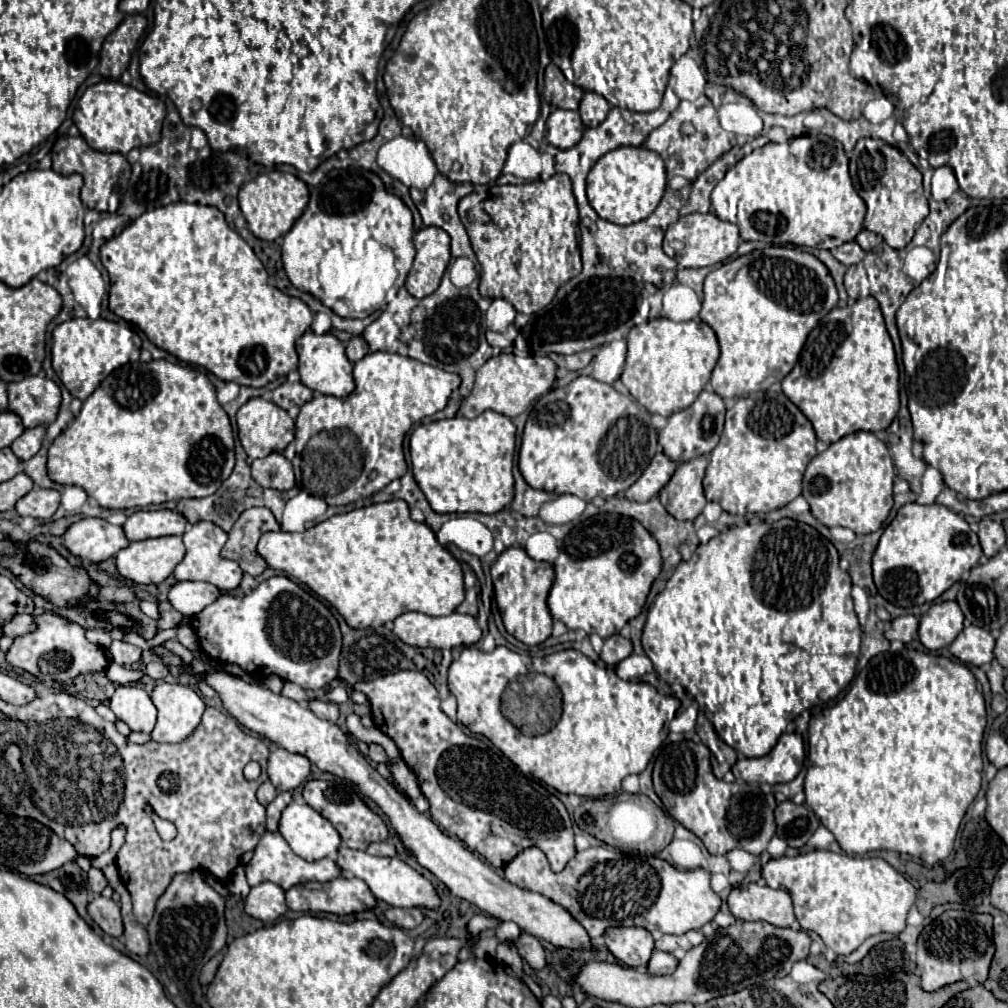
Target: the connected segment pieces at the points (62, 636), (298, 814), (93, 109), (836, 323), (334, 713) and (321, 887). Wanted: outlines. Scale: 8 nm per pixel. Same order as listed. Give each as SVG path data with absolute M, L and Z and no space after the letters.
M50 611L36 615L34 623L36 623L36 629L32 633L16 637L12 647L8 649L6 661L12 667L24 669L36 675L40 681L66 681L80 673L106 669L108 659L104 655L104 649L98 645L92 645L86 639L86 631L78 623L68 621L66 617L50 613Z
M290 803L290 807L282 811L280 833L292 851L306 861L318 861L336 855L342 845L334 825L306 803Z
M100 81L84 91L74 111L74 125L86 143L102 153L122 153L126 155L134 147L146 147L160 141L162 121L166 117L166 107L158 97L146 95L120 81Z
M874 297L858 299L852 307L834 307L808 335L798 363L782 381L784 395L810 419L816 437L826 445L848 433L888 429L898 413L898 363L886 331L880 305Z
M310 701L310 709L320 717L320 719L326 719L326 721L330 721L330 723L336 723L336 719L338 719L338 715L340 715L340 711L338 711L338 705L336 703L332 703L332 701L326 701L326 703L322 703L322 701Z
M340 877L328 883L304 883L304 885L292 887L286 891L286 903L296 913L332 913L332 915L344 917L344 915L374 909L378 899L372 895L370 887L362 879Z

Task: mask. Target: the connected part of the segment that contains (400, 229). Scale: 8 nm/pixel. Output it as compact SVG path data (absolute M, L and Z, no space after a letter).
M348 167L340 171L330 171L322 179L320 187L312 189L308 207L304 209L300 219L292 225L292 229L284 235L282 263L290 283L296 285L296 289L314 295L336 315L366 317L374 311L383 310L404 286L416 253L412 237L414 237L412 213L402 203L402 199L390 195L384 189L380 177L374 175L372 171L366 171L362 167Z

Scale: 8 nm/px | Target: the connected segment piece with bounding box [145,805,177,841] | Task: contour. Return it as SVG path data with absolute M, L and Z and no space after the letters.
M147 805L145 807L145 809L146 809L146 811L148 811L152 815L154 822L155 822L155 825L156 825L156 829L157 829L157 823L158 823L158 830L157 831L163 840L170 841L170 840L174 839L174 837L176 837L177 829L173 823L171 823L167 820L160 819L154 813L153 809L150 806Z

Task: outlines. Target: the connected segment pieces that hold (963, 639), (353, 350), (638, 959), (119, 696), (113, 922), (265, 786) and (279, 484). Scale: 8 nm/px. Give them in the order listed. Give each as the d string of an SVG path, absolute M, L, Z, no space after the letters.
M970 625L952 641L952 645L948 649L962 663L982 667L992 661L994 637L990 635L990 631Z
M352 337L346 345L346 357L356 363L358 359L362 359L368 353L368 343L362 337Z
M616 927L606 931L604 935L606 947L610 953L622 961L628 967L646 967L652 951L654 951L654 939L646 929L638 927Z
M140 685L118 687L110 699L110 709L132 731L152 733L156 725L156 707L150 695Z
M98 895L90 905L88 905L90 917L98 923L98 927L114 937L120 937L124 933L122 927L122 915L120 915L120 905L114 903L108 897Z
M264 781L264 783L258 787L258 801L260 801L262 805L272 803L272 801L276 799L276 795L278 795L278 791L274 789L274 785L272 785L270 781Z
M270 453L264 459L256 459L252 463L252 477L270 489L288 491L294 487L294 471L290 461L282 453Z

